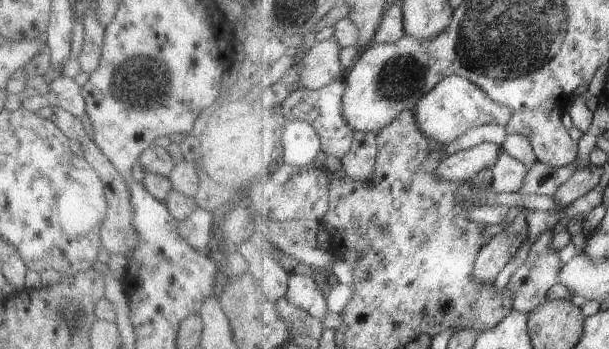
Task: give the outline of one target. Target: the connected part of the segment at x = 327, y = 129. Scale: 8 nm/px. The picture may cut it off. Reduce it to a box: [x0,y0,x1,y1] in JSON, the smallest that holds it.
[273,81,356,159]

